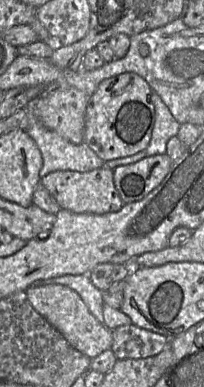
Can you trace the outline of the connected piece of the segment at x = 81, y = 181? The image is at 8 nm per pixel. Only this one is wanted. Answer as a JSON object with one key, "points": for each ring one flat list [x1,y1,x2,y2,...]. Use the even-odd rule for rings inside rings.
{"points":[[102,167,88,172,54,171,40,180,61,209,74,213,106,214,119,211,125,204,114,185,113,170]]}

